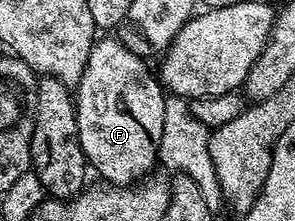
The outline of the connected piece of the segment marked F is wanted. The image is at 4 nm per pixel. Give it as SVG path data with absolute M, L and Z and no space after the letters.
M100 38L92 45L86 70L75 85L78 138L84 159L101 181L131 186L157 167L166 92L148 64L119 39Z

